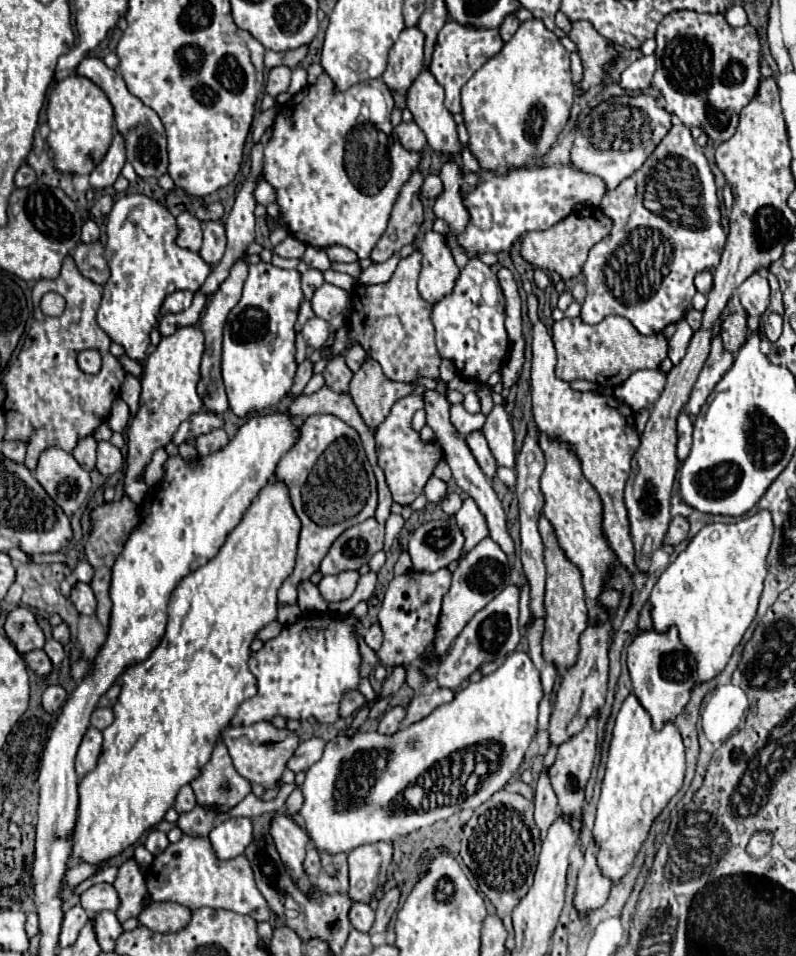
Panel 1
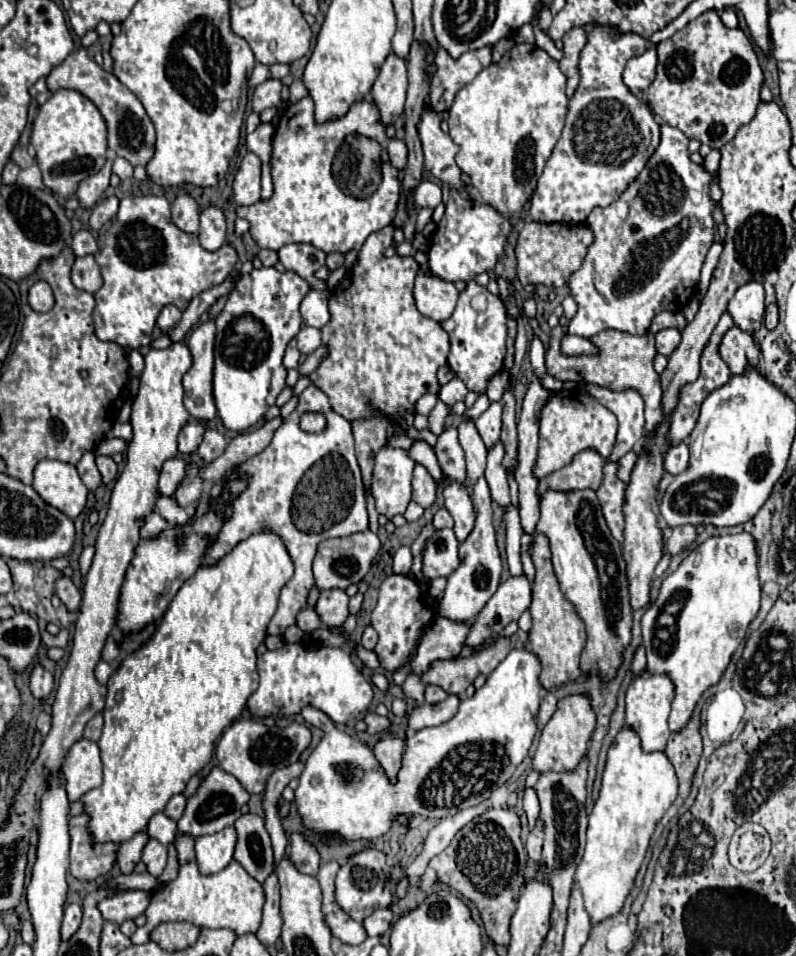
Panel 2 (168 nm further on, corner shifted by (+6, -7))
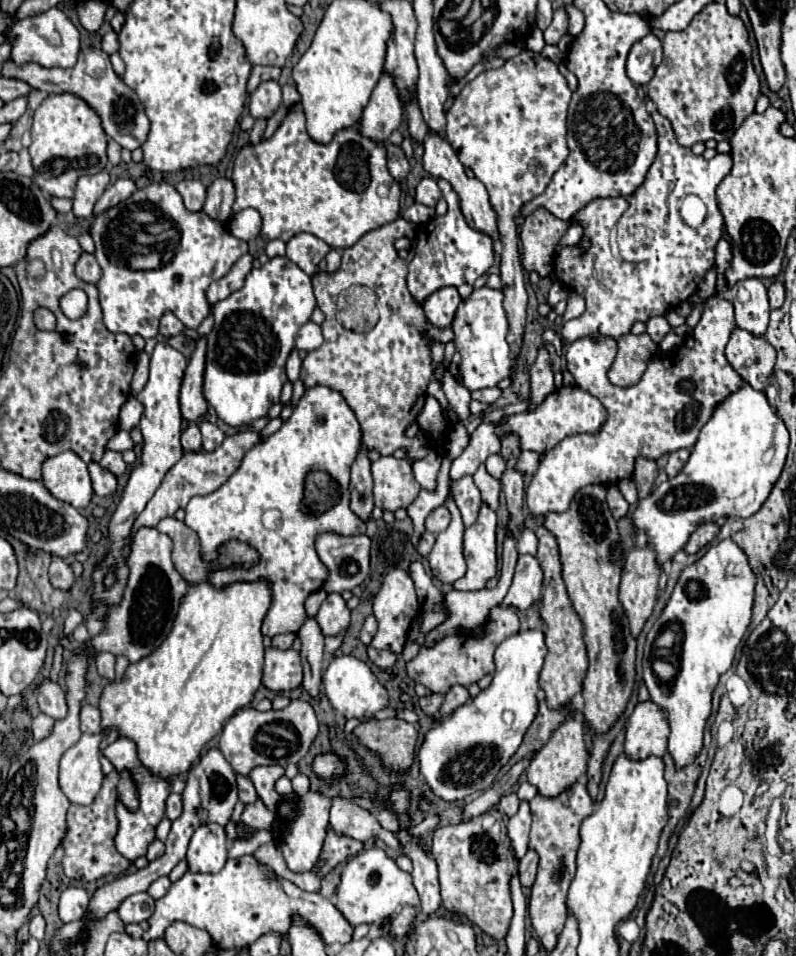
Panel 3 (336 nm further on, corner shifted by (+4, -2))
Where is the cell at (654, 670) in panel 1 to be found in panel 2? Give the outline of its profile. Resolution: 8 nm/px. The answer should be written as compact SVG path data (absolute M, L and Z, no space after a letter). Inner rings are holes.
M643 672L643 676L635 678L635 682L627 690L627 726L639 734L643 752L663 752L667 738L669 738L669 712L671 712L671 700L673 700L673 682L667 676L653 676L649 672Z

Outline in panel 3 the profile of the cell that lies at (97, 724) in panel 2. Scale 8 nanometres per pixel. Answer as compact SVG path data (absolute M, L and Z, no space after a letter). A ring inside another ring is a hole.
M83 705L81 707L81 731L83 733L89 733L89 735L97 735L101 733L101 715L99 715L99 709L93 707L93 705Z

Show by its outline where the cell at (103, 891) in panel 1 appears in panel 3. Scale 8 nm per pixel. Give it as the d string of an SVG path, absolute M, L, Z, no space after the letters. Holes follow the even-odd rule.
M135 893L119 905L117 913L123 923L141 923L153 915L153 905L155 899L149 893Z

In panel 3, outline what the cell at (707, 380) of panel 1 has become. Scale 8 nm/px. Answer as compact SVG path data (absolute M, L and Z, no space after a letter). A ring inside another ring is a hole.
M713 295L711 299L705 301L705 309L701 315L701 321L695 325L693 335L687 337L683 341L683 345L679 349L675 349L675 353L667 353L663 357L655 357L653 361L667 361L667 375L657 369L657 367L649 367L643 375L643 379L633 385L633 387L615 387L609 383L607 379L607 367L601 367L601 361L613 361L615 353L617 353L617 341L613 337L583 337L577 339L575 343L567 345L567 369L571 371L571 375L575 377L575 383L589 391L591 395L595 395L607 409L609 417L605 421L605 425L601 427L599 433L581 433L581 435L571 435L565 437L553 451L549 451L537 473L533 475L533 481L529 483L527 491L525 491L525 499L527 499L527 507L531 509L533 515L547 515L549 511L565 511L573 499L573 495L583 489L585 485L611 485L617 483L623 477L631 477L633 473L633 463L635 457L643 455L649 459L659 459L661 455L667 455L671 451L677 449L691 449L693 443L697 441L699 429L709 421L713 407L723 401L729 393L737 391L743 383L743 379L739 377L739 373L727 363L725 359L725 345L729 341L731 331L735 329L735 313L733 313L733 303L727 301L725 297Z

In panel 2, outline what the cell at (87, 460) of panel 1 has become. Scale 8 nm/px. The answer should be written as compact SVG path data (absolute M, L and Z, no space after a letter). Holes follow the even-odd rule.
M87 452L87 454L79 460L77 472L79 472L83 484L85 484L91 492L95 492L95 490L101 486L101 474L99 474L99 470L97 470L97 466L95 466L95 454L93 454L93 452Z

